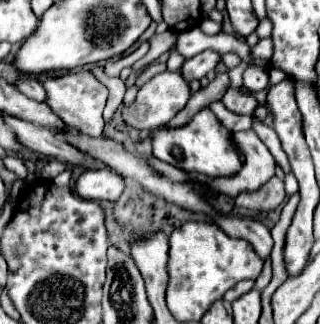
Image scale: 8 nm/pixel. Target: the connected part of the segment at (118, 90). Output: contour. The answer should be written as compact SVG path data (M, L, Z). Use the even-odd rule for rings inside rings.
M93 67L91 73L109 89L109 99L107 99L107 105L105 105L105 121L111 121L115 109L123 103L123 95L125 95L125 83L121 77L107 77L101 67Z

